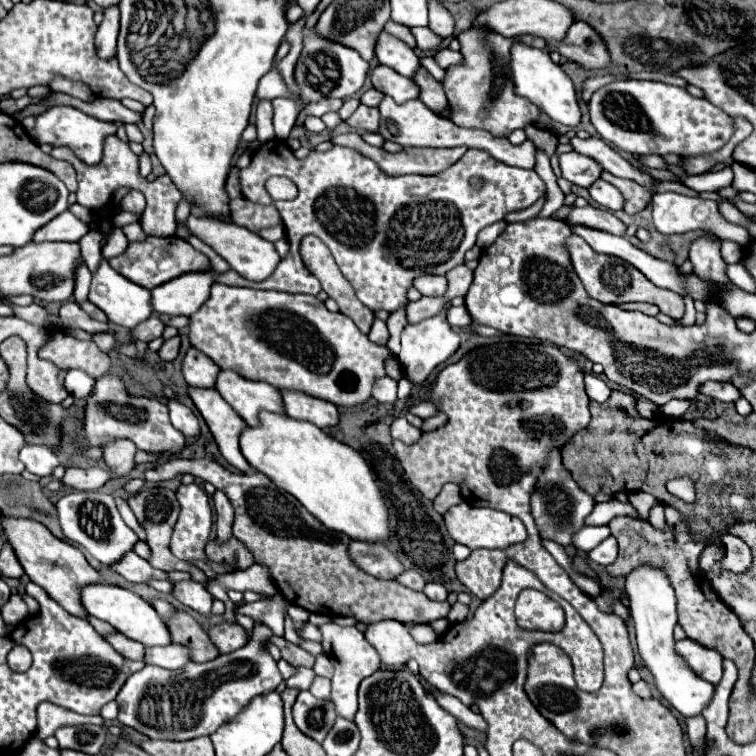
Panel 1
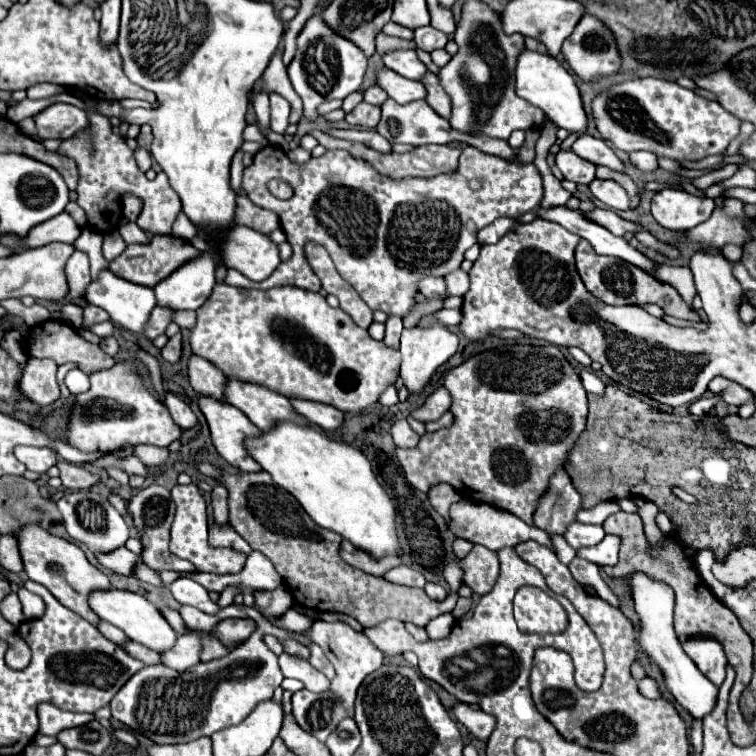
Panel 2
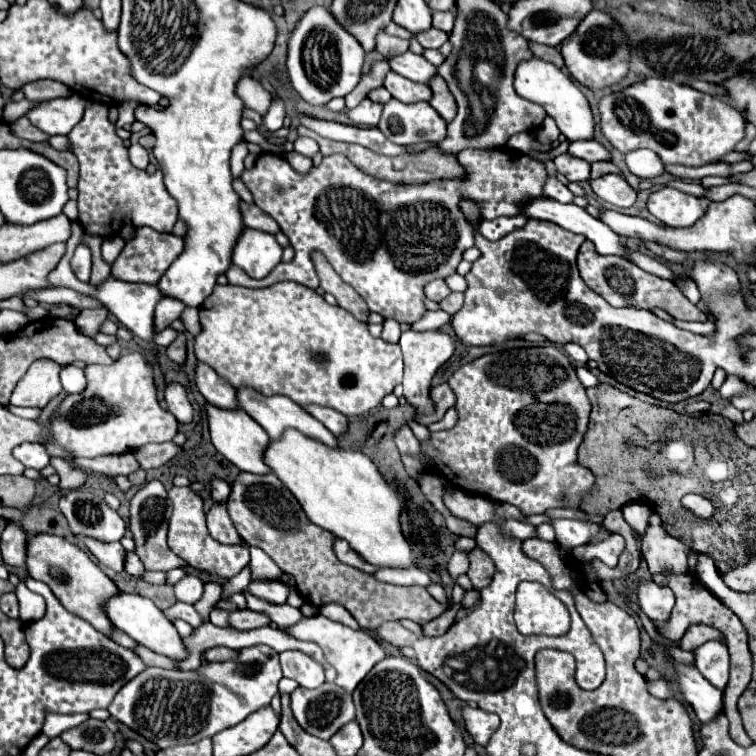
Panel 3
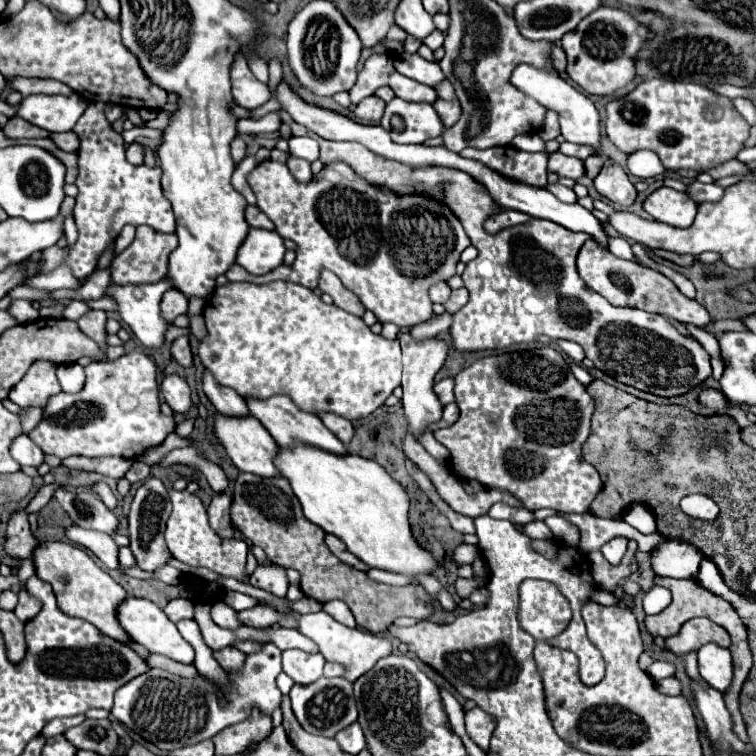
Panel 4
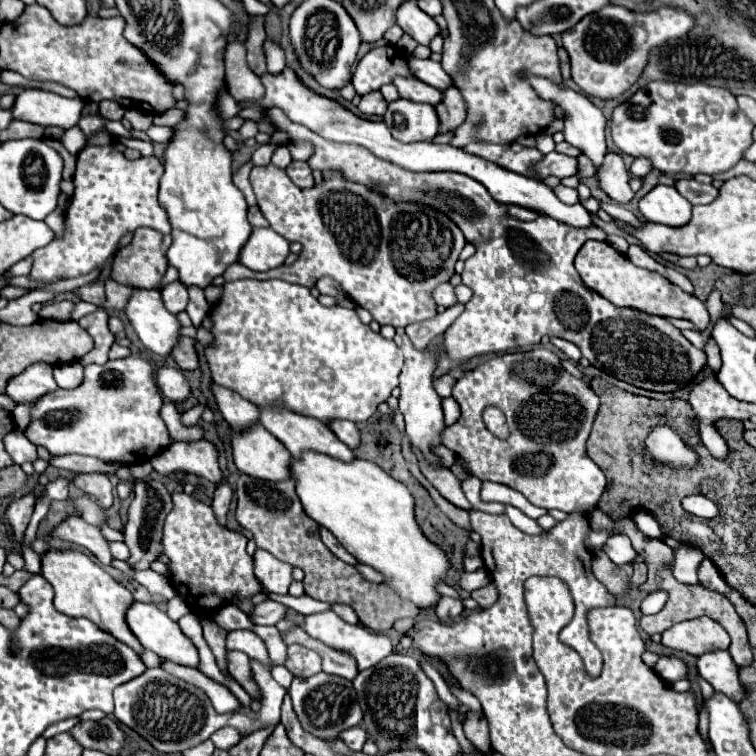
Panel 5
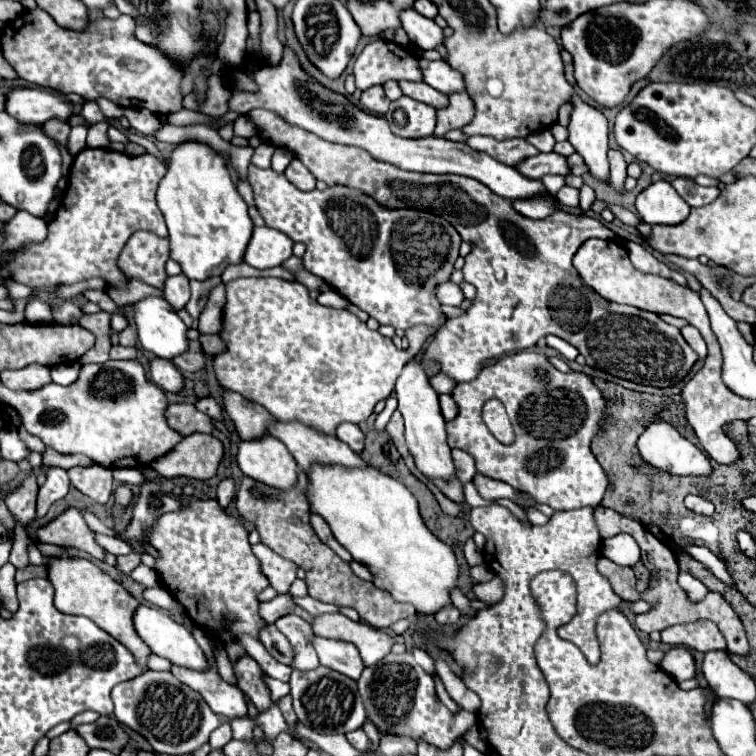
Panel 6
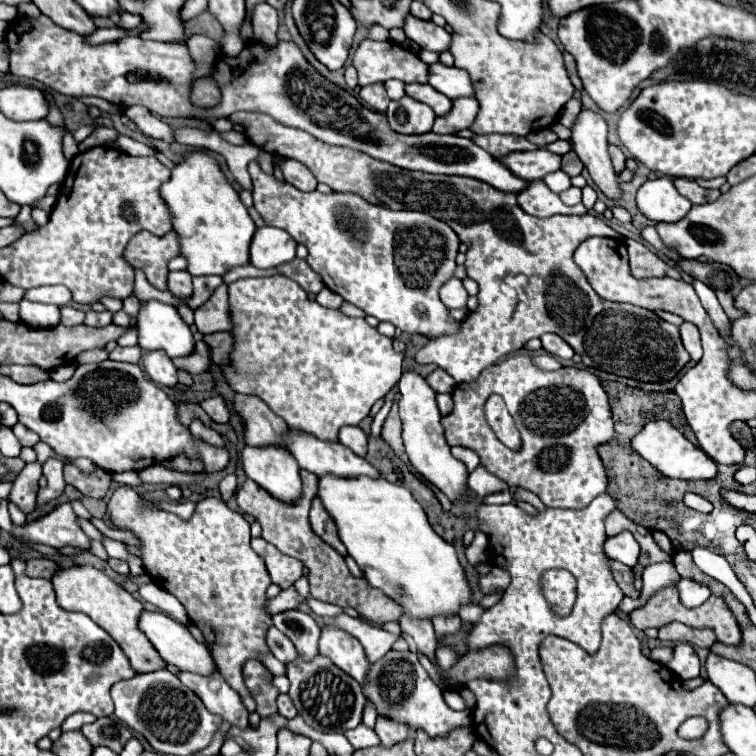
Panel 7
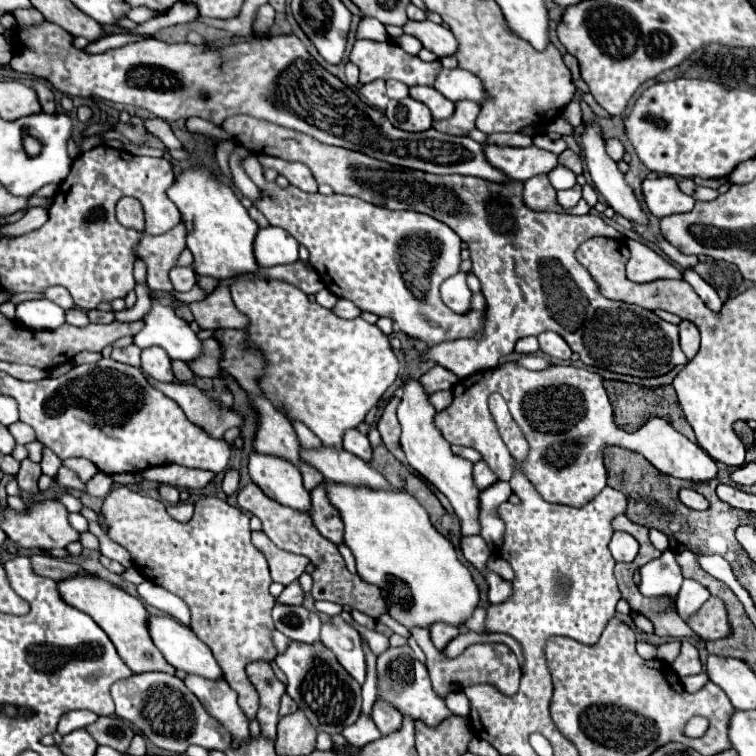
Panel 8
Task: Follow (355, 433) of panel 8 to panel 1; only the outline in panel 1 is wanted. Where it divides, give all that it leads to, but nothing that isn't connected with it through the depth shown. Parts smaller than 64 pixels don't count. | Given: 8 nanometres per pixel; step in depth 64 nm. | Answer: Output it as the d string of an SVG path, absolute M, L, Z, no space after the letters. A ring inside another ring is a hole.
M280 390L280 394L284 394L284 408L290 418L308 420L318 428L330 428L338 422L338 408L328 400L306 396L298 390Z

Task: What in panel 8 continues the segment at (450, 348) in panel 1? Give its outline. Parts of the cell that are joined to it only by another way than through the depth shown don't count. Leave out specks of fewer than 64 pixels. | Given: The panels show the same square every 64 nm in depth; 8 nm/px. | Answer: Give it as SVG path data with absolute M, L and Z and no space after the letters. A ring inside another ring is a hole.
M406 380L402 386L402 402L398 406L398 420L402 426L402 450L408 458L408 464L432 486L436 486L452 504L454 512L462 522L462 536L472 536L480 532L478 524L478 488L472 480L472 462L452 454L450 444L444 440L440 430L434 426L436 408L430 402L428 392L418 380Z

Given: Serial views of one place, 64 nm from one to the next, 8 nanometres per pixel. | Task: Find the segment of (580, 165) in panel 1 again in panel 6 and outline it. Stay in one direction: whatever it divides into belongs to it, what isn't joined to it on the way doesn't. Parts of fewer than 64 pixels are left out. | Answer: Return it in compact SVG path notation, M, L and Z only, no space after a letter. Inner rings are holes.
M548 152L548 154L538 154L538 156L532 156L532 158L526 158L516 168L518 168L520 174L524 174L528 178L534 178L534 180L540 180L546 174L560 174L560 176L570 174L568 158L562 156L562 154L556 154L556 152Z

